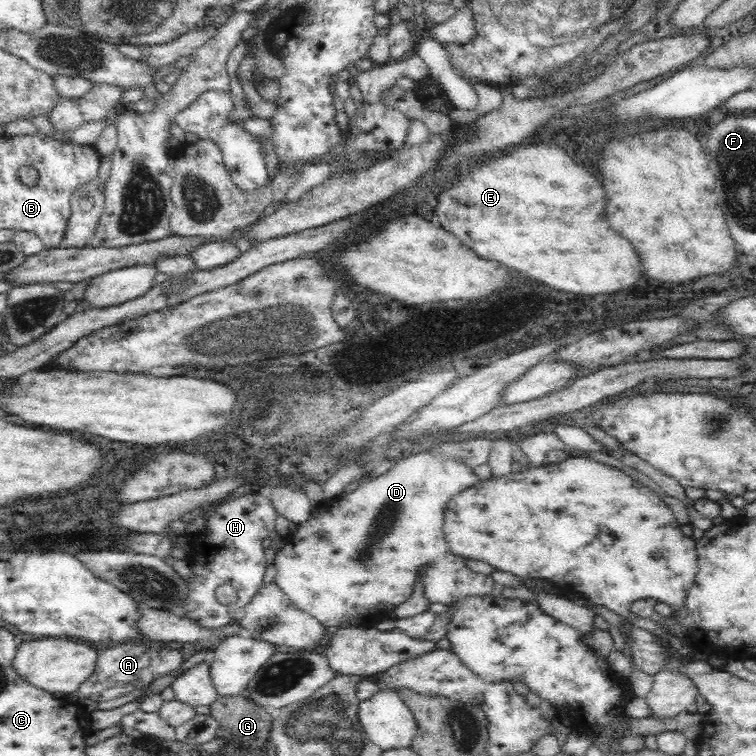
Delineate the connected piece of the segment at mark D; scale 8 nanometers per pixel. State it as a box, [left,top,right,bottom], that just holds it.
[275,448,495,631]

